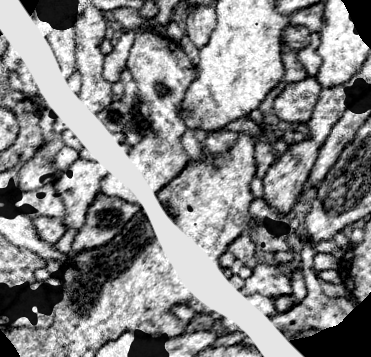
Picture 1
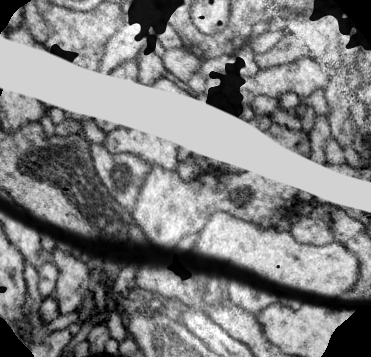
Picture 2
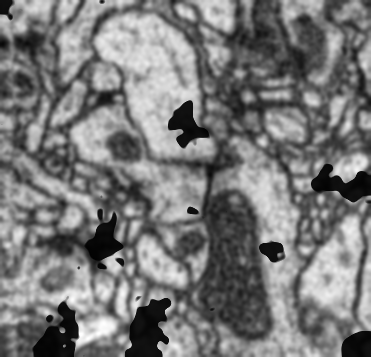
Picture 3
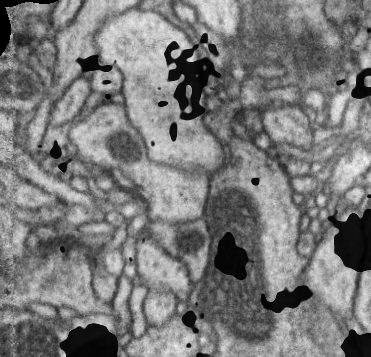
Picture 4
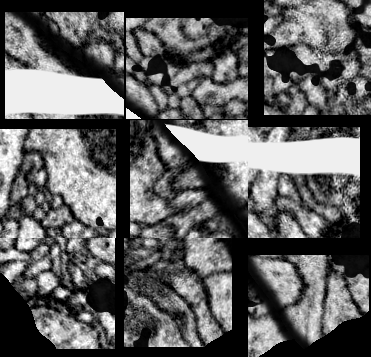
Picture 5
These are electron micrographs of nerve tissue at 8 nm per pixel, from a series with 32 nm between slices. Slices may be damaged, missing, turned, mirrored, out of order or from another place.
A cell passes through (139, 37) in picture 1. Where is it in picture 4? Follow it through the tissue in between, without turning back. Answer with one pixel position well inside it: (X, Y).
(106, 139)

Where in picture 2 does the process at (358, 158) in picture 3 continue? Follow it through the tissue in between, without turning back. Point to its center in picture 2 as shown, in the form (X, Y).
(71, 287)

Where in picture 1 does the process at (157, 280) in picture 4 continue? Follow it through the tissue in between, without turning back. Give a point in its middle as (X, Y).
(78, 186)

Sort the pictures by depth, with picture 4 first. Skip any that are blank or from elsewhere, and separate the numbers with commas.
4, 3, 5, 2, 1

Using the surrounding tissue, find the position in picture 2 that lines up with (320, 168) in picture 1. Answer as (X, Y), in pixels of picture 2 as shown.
(183, 313)

